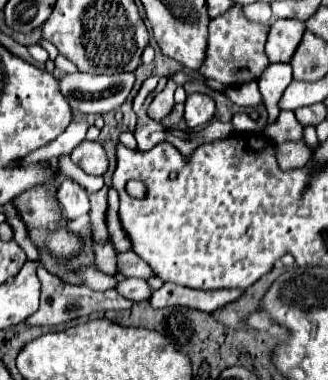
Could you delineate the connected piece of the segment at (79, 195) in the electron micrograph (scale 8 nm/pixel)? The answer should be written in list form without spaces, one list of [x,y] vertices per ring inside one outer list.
[[[65,179],[63,185],[57,189],[57,201],[61,205],[61,213],[67,221],[73,221],[85,213],[89,213],[89,199],[87,191],[73,183],[71,179]]]

